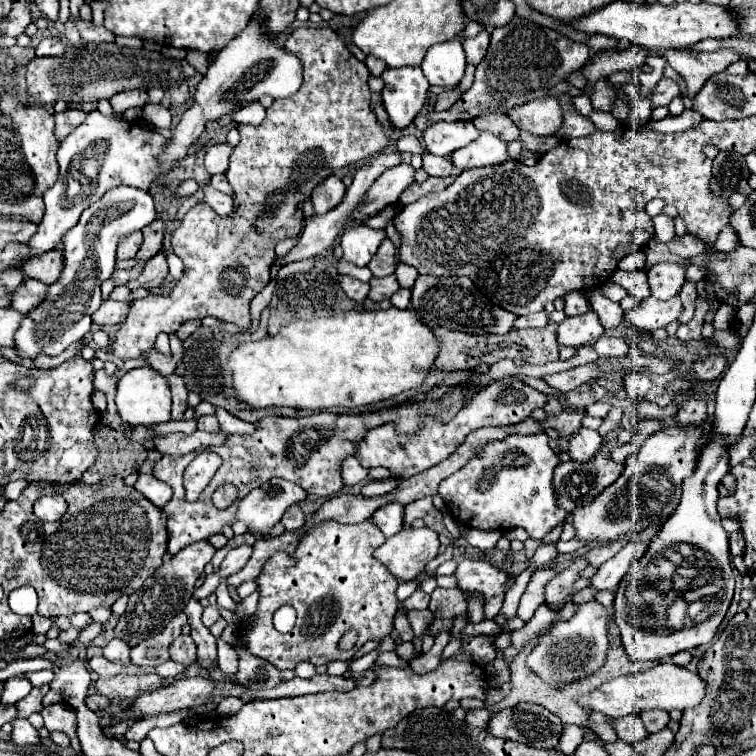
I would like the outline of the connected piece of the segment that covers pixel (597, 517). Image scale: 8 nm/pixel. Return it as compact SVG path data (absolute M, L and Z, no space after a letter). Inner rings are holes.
M670 426L652 434L644 446L626 460L622 476L610 484L592 504L576 508L570 514L574 526L574 540L590 546L616 542L628 532L654 528L654 532L672 516L680 504L680 488L684 478L696 470L696 444L702 434L702 426Z

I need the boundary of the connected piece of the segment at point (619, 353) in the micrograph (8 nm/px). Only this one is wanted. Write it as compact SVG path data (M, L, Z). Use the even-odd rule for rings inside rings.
M600 336L592 348L600 358L622 358L628 354L628 342L620 336Z

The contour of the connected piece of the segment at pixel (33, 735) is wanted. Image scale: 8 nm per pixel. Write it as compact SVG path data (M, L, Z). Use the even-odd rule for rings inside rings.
M14 718L10 742L16 746L34 746L34 744L40 744L40 736L38 736L38 730L28 720Z

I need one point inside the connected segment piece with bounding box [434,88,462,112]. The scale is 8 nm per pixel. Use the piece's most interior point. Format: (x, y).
(446, 99)

